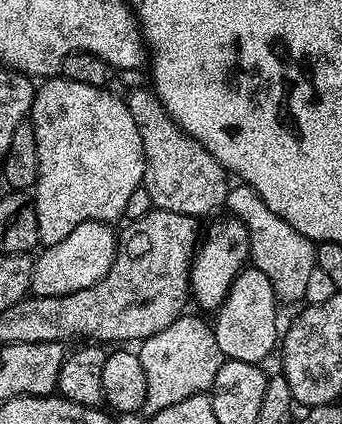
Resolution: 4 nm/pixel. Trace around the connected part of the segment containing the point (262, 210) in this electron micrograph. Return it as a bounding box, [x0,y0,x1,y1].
[224,183,317,302]

